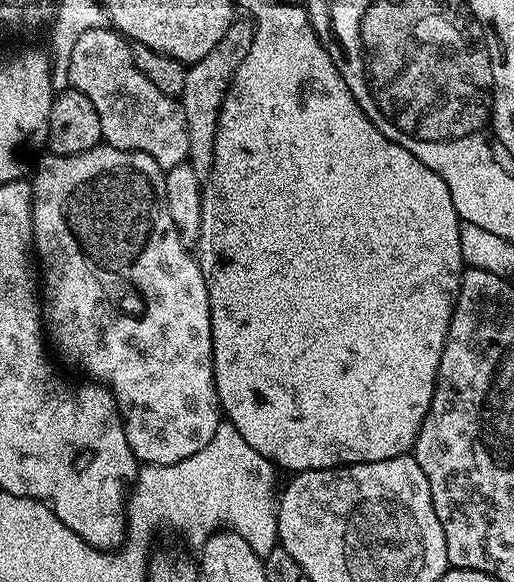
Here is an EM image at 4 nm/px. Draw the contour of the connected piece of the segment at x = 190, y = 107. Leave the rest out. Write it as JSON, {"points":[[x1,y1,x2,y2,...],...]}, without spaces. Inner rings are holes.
{"points":[[238,18,234,20,227,28,226,34,219,39,218,45,214,46,198,62,187,67,186,81,185,85,182,86,182,94,178,98,178,103,186,114,187,163,192,165,194,174,198,174,198,178,202,182,207,181,212,175,214,138,218,130,218,118,222,110,222,102,228,93,233,74,250,52,254,32,255,26,251,19]]}

